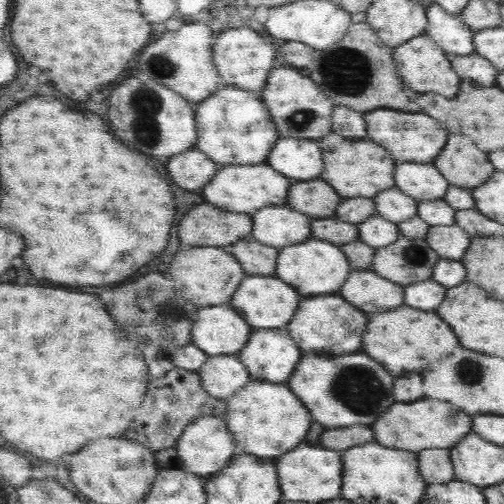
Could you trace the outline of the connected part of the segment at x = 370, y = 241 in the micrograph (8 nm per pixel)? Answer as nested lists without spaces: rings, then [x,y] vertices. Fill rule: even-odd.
[[[378,214],[357,225],[360,241],[376,249],[396,242],[396,239],[401,235],[397,223],[390,222]]]

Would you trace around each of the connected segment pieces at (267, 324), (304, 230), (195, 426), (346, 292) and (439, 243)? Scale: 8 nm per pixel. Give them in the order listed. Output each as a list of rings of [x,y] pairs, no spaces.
[[[246,275],[228,304],[254,329],[278,328],[294,318],[300,303],[304,300],[302,296],[295,288],[276,276],[272,278],[272,276]]]
[[[266,206],[264,210],[258,210],[251,218],[253,220],[252,238],[268,246],[288,246],[298,244],[310,236],[310,224],[312,218],[306,214],[292,210],[290,206]]]
[[[205,416],[188,423],[176,446],[178,464],[195,475],[212,476],[219,473],[238,454],[233,435],[227,428],[224,417]]]
[[[352,270],[340,287],[344,300],[364,312],[384,312],[402,306],[404,285],[382,278],[372,270]]]
[[[456,223],[445,226],[431,226],[425,236],[428,246],[435,250],[440,259],[461,260],[472,237]]]

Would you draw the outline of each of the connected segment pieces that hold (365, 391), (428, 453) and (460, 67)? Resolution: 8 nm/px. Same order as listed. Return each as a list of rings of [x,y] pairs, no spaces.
[[[342,354],[334,358],[306,356],[296,365],[288,380],[290,390],[302,404],[306,404],[314,420],[330,428],[376,422],[376,418],[380,418],[396,402],[392,396],[392,384],[394,376],[366,354]]]
[[[424,449],[418,453],[420,476],[430,484],[444,484],[455,479],[448,449]]]
[[[473,52],[467,55],[449,56],[451,67],[464,78],[470,78],[474,84],[479,86],[496,86],[497,76],[500,70],[497,69],[487,58]]]

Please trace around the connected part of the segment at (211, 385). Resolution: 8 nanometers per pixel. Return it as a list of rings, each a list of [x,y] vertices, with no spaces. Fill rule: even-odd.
[[[209,356],[197,370],[202,388],[214,398],[230,397],[244,388],[251,378],[244,363],[238,356]]]

